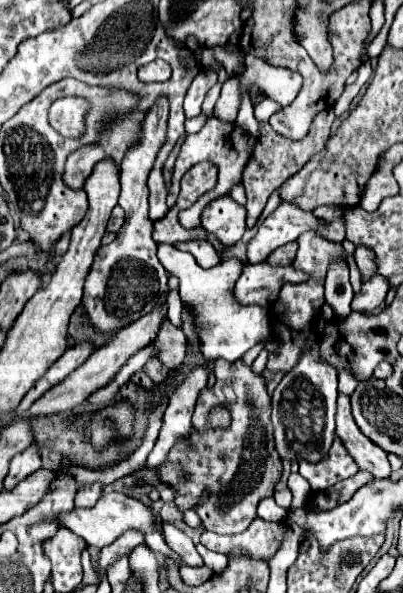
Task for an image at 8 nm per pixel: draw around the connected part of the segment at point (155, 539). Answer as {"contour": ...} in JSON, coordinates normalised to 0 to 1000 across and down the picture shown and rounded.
{"contour":[[[290,830],[256,833],[231,857],[181,857],[176,863],[156,867],[146,874],[146,884],[161,887],[161,890],[171,890],[176,897],[186,897],[191,904],[206,904],[216,911],[216,917],[226,917],[236,924],[256,924],[256,921],[280,917],[315,894],[340,894],[340,897],[350,897],[360,904],[360,917],[380,931],[400,931],[409,938],[424,938],[447,954],[454,953],[452,941],[437,931],[419,927],[414,917],[400,917],[404,897],[400,897],[395,880],[390,880],[390,874],[380,867],[380,857],[365,853],[365,850],[355,850],[350,843],[320,840],[310,833],[290,833]]]}

